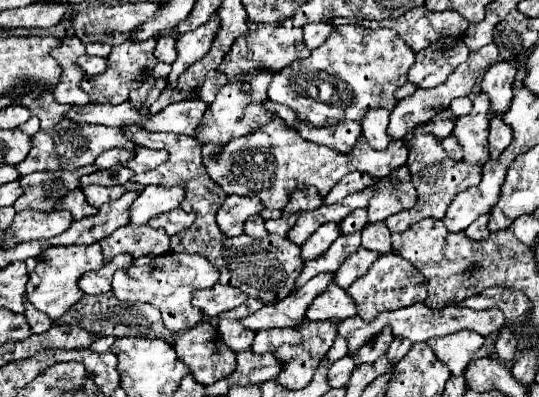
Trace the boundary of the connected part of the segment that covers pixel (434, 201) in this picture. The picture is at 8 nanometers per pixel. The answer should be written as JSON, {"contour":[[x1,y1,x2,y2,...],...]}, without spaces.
{"contour":[[446,109,440,111,436,117,432,117,426,125,418,127,414,133,414,139,410,141,410,155,408,155,408,169,412,179,416,179,416,191,418,191,418,199,416,205,400,211,392,217,386,219,386,227,390,229,390,233,404,233,410,225,426,219,426,217,434,217,434,219,442,219,442,215,446,213,448,205,452,203,452,199,460,193,466,191,468,187,474,187,480,179,482,179,482,169,478,165,466,165,464,161,452,161,446,157,444,149,436,143,436,137,446,137,450,135,450,131,454,129,454,115]]}

